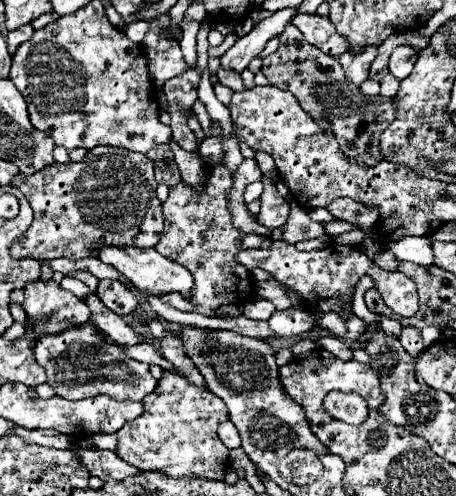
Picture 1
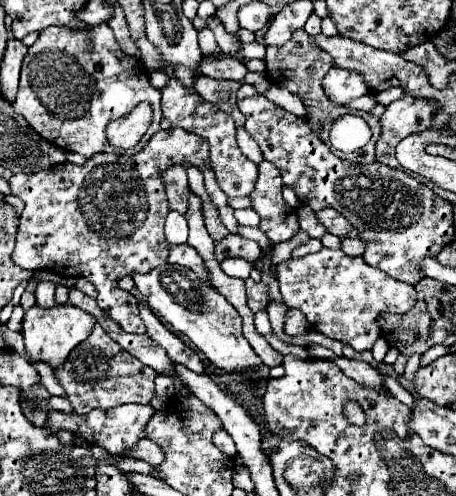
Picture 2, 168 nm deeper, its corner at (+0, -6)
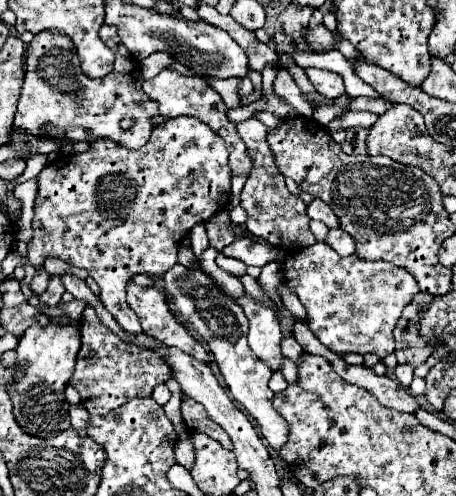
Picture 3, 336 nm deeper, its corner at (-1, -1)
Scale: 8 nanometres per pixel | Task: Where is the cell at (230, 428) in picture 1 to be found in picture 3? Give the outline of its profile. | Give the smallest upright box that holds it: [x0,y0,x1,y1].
[182,395,232,449]

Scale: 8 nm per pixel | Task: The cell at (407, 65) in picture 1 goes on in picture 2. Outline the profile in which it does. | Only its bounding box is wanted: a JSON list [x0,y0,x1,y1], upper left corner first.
[377,88,403,104]

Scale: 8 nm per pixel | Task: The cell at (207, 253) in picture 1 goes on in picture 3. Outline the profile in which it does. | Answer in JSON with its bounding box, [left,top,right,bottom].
[224,239,280,267]

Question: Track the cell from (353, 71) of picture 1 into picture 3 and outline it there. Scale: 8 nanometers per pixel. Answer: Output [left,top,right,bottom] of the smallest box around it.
[304,69,344,99]

